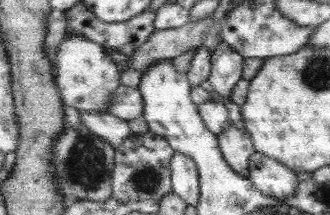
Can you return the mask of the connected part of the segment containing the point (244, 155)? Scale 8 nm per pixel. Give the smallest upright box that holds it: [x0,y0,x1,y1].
[219,122,255,178]

